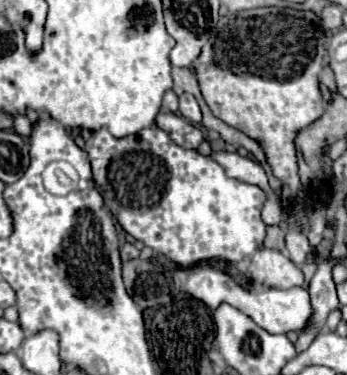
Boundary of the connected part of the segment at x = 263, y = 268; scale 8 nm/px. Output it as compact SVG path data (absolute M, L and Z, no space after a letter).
M258 249L252 255L250 277L258 283L276 289L290 289L304 283L300 267L294 265L282 251L276 249Z

